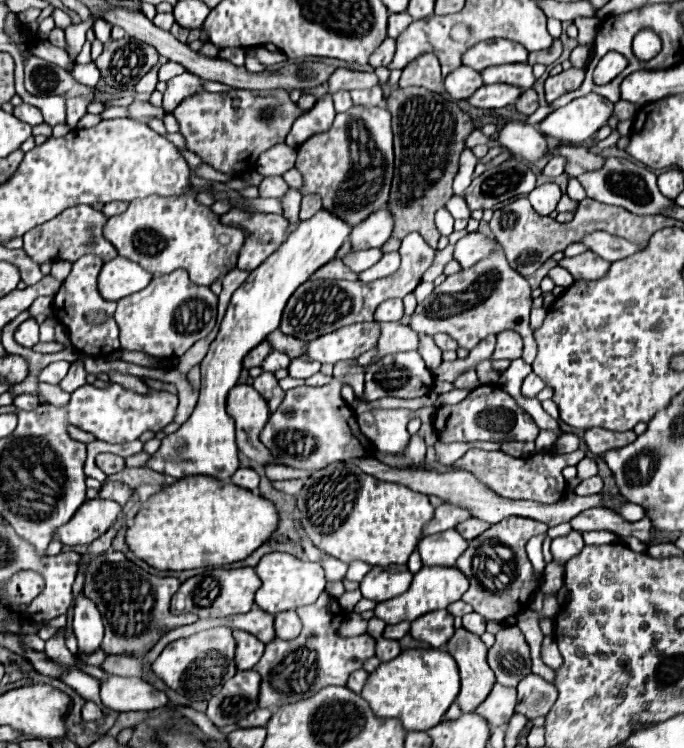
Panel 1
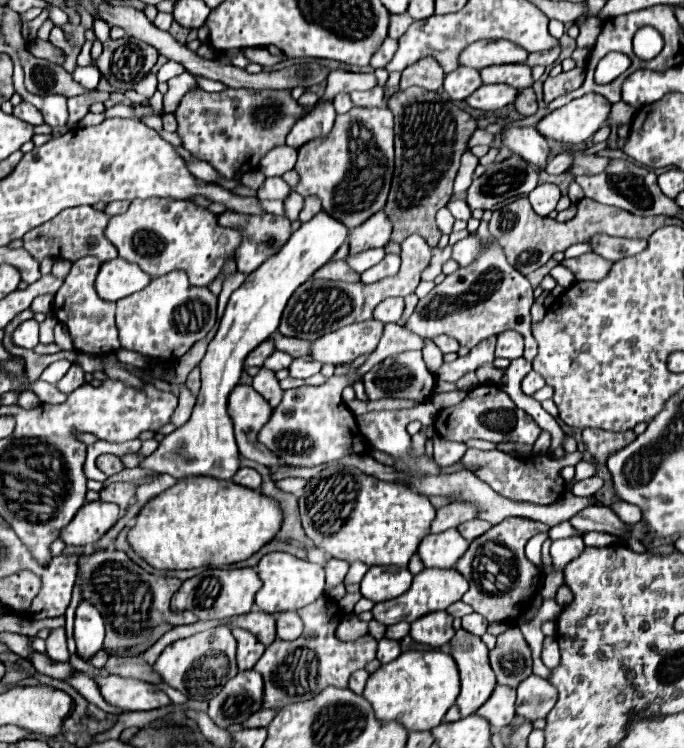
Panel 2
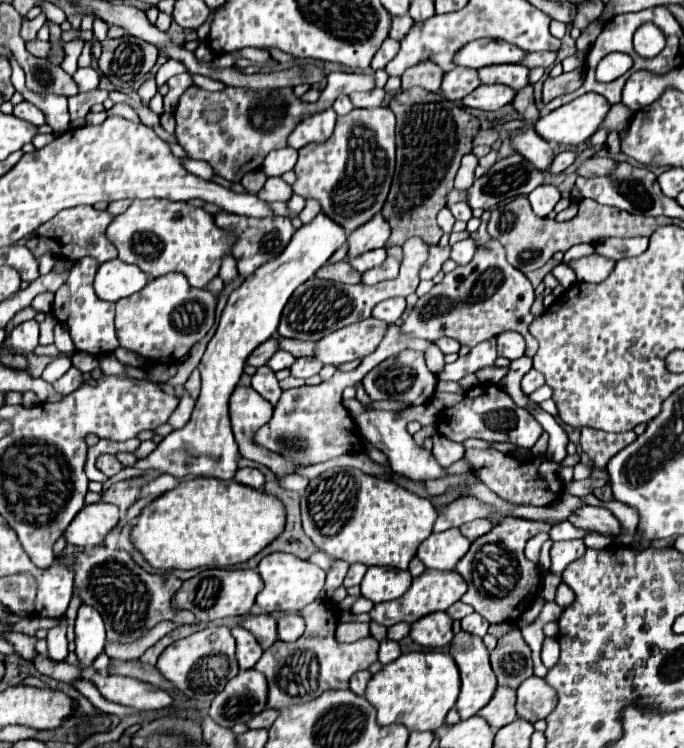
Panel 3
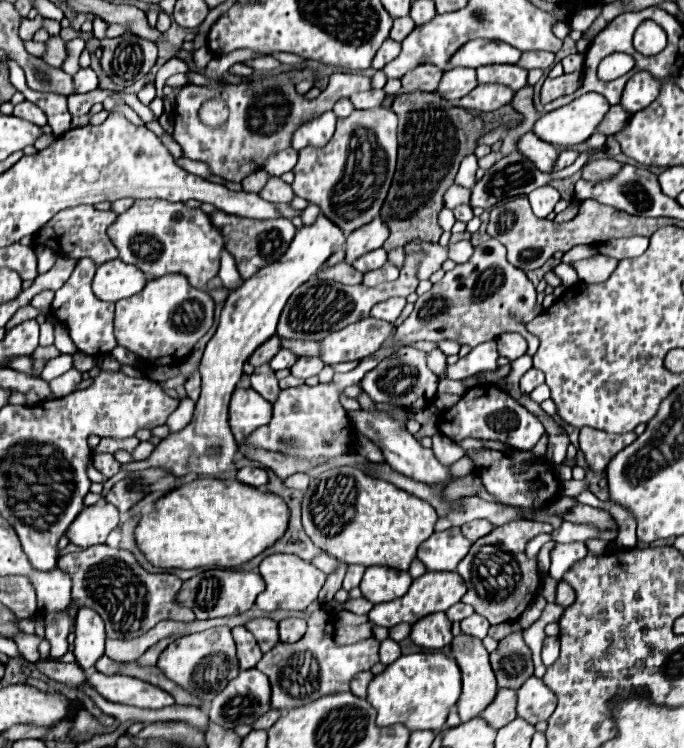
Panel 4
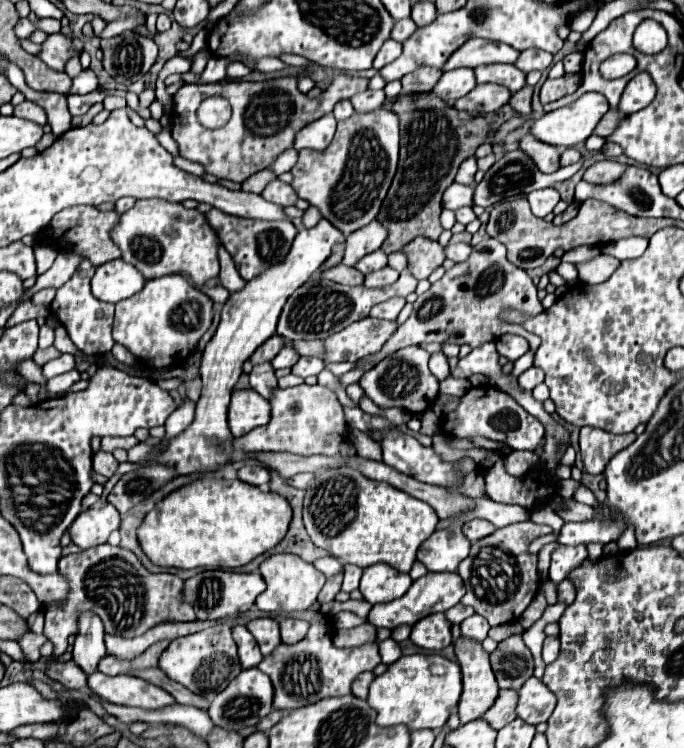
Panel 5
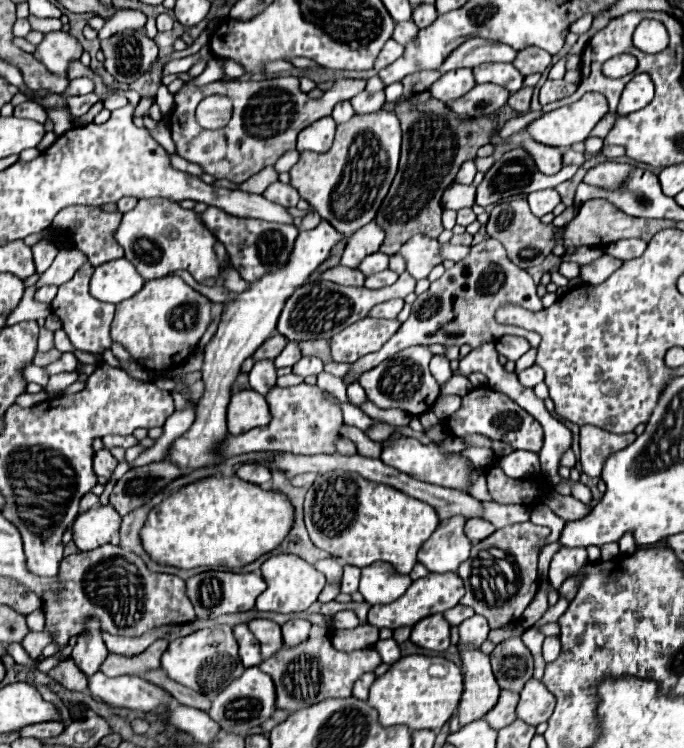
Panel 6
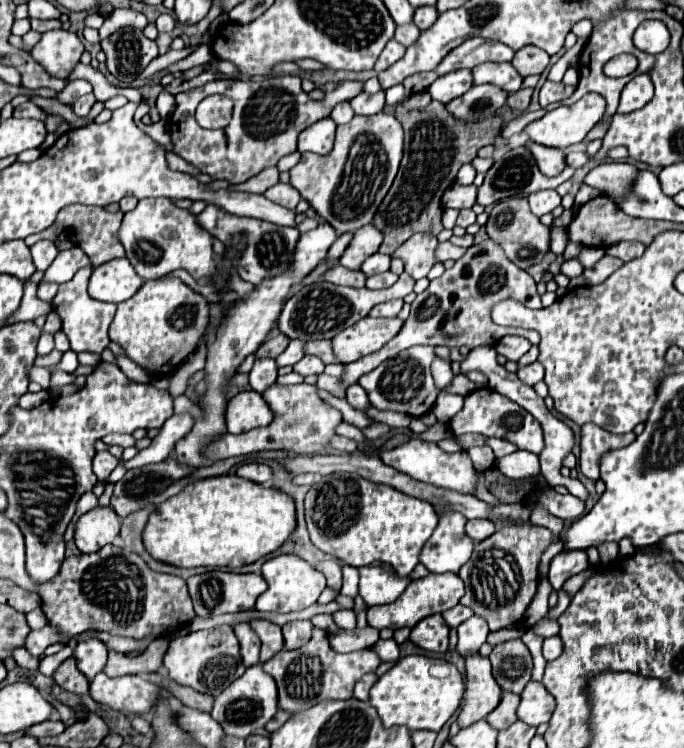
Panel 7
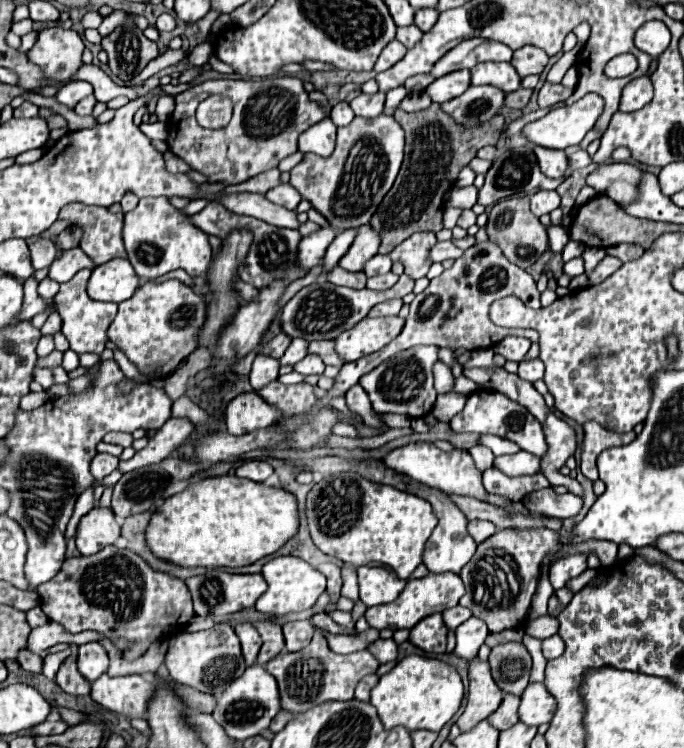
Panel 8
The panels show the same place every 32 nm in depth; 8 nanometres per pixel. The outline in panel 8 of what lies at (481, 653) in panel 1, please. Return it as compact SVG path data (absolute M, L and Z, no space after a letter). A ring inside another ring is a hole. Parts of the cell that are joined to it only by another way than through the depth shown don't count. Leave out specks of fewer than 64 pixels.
M472 660L468 666L468 704L456 722L460 732L468 732L468 728L474 728L478 722L486 720L502 704L502 692L490 676L488 662Z

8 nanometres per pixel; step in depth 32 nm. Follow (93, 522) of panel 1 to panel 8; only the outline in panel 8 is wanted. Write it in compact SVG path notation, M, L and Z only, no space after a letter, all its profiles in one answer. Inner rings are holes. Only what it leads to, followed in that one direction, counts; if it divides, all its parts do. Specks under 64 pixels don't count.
M94 508L78 524L76 546L80 554L92 556L94 552L114 544L118 536L120 524L114 520L114 512L110 508Z

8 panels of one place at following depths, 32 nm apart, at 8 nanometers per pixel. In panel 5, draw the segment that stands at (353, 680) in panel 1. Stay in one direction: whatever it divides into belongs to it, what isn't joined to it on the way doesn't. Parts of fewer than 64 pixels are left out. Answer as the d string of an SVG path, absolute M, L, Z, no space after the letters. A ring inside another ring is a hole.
M364 672L364 674L360 674L360 676L354 680L354 684L352 684L352 694L354 694L356 698L366 700L366 696L368 696L368 688L370 688L370 684L372 684L374 678L376 678L376 676L374 676L372 672Z

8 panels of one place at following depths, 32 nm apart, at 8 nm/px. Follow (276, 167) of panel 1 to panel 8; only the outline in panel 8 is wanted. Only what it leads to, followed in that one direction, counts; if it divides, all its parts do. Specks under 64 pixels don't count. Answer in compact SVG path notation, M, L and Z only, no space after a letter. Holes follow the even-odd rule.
M296 152L296 154L292 154L292 156L286 156L280 164L278 164L278 170L280 172L290 172L294 166L298 166L300 162L304 160L304 154L302 152Z

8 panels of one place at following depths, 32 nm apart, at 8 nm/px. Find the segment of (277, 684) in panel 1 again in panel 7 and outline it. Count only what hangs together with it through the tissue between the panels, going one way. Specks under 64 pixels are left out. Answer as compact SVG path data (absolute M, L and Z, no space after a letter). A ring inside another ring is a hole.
M312 632L312 640L298 650L282 650L272 660L264 662L262 668L274 676L278 684L278 706L292 714L312 708L324 700L348 700L352 698L354 684L370 672L376 672L380 666L378 656L372 650L338 654L330 648L326 632Z

